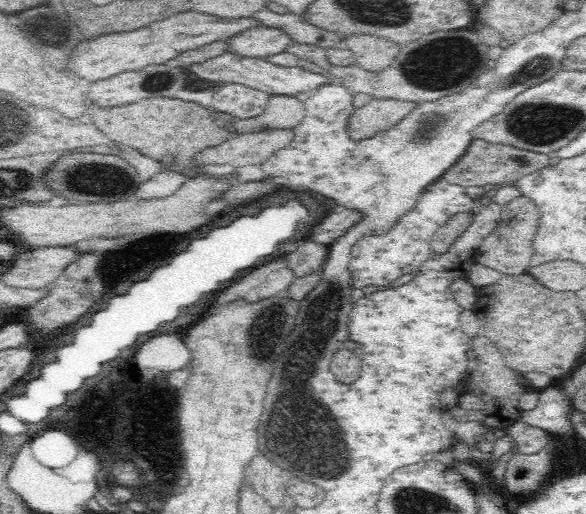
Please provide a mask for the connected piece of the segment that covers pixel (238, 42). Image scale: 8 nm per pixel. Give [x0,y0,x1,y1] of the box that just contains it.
[230,24,290,57]

